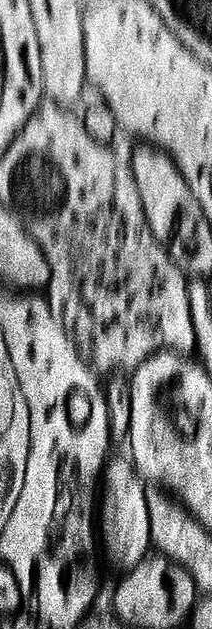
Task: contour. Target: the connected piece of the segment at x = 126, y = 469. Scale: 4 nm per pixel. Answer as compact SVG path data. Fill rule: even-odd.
M127 458L116 459L105 466L102 472L102 498L98 503L98 531L102 536L102 547L123 569L131 569L149 558L153 550L150 533L150 509L145 480Z

